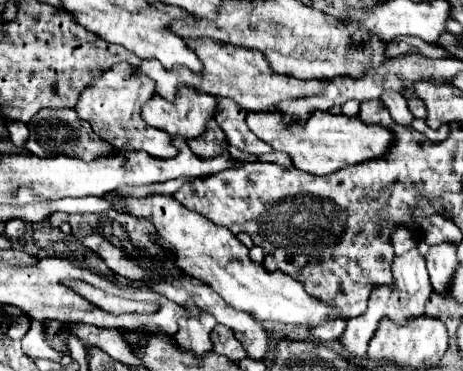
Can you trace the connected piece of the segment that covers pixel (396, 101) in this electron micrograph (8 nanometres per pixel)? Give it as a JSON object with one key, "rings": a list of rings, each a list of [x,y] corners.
{"rings":[[[385,92],[383,94],[383,104],[387,106],[391,118],[395,118],[397,124],[411,126],[411,122],[415,120],[415,116],[407,108],[407,100],[403,98],[403,94],[399,94],[399,92]]]}

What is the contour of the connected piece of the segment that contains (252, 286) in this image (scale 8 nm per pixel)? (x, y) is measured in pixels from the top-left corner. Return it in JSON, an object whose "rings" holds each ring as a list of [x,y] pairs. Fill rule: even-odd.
{"rings":[[[149,196],[143,200],[127,198],[113,202],[119,204],[117,210],[121,212],[153,220],[161,246],[167,252],[175,254],[177,266],[185,274],[209,284],[221,296],[221,300],[235,310],[249,312],[259,322],[301,324],[309,328],[331,322],[331,306],[327,302],[321,302],[321,298],[307,294],[301,282],[297,282],[293,276],[281,270],[267,272],[261,264],[249,258],[249,250],[229,230],[215,226],[197,212],[187,210],[173,196]],[[123,202],[127,202],[127,206],[123,206]]]}

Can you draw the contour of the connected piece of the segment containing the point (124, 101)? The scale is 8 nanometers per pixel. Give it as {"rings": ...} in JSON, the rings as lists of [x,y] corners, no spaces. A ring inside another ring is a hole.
{"rings":[[[121,62],[109,68],[89,88],[85,88],[75,110],[79,118],[91,122],[93,130],[103,140],[107,140],[119,150],[143,150],[155,158],[173,158],[173,154],[177,154],[177,148],[173,146],[171,136],[165,134],[165,130],[147,126],[147,122],[141,118],[141,106],[153,96],[155,96],[153,80],[137,74],[131,64]]]}

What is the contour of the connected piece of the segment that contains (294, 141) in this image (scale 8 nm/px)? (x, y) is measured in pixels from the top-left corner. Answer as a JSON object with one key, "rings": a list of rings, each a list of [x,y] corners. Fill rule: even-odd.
{"rings":[[[249,111],[246,122],[251,131],[269,144],[273,150],[289,154],[293,158],[293,164],[299,170],[305,170],[315,176],[325,176],[325,174],[337,172],[343,166],[379,158],[385,154],[385,150],[389,148],[389,144],[393,140],[391,132],[385,130],[383,126],[365,126],[357,116],[353,116],[353,118],[343,116],[343,114],[333,116],[329,112],[317,112],[304,124],[284,125],[282,116],[277,112]]]}

